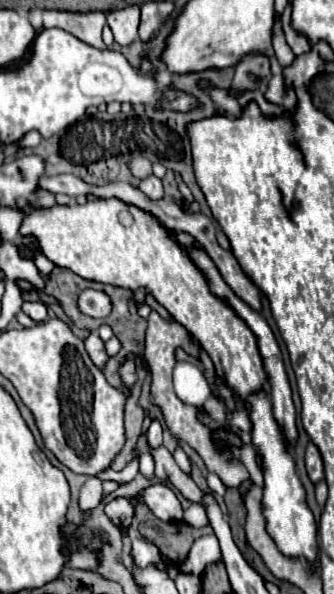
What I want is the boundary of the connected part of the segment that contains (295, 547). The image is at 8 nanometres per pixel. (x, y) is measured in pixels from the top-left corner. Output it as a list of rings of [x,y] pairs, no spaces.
[[[93,199],[85,205],[55,205],[51,209],[27,211],[19,233],[35,235],[49,261],[71,269],[83,279],[117,285],[129,291],[143,287],[203,345],[215,363],[215,371],[239,395],[237,403],[247,403],[251,407],[251,435],[257,453],[263,457],[263,505],[269,535],[275,539],[281,553],[313,561],[317,555],[315,519],[305,503],[303,485],[295,475],[295,461],[291,453],[287,453],[287,445],[273,419],[271,401],[261,391],[267,383],[267,375],[255,333],[247,329],[247,323],[227,305],[227,301],[219,301],[219,297],[211,293],[207,277],[203,277],[203,271],[195,261],[191,261],[173,231],[167,229],[151,211],[127,205],[121,199]]]

